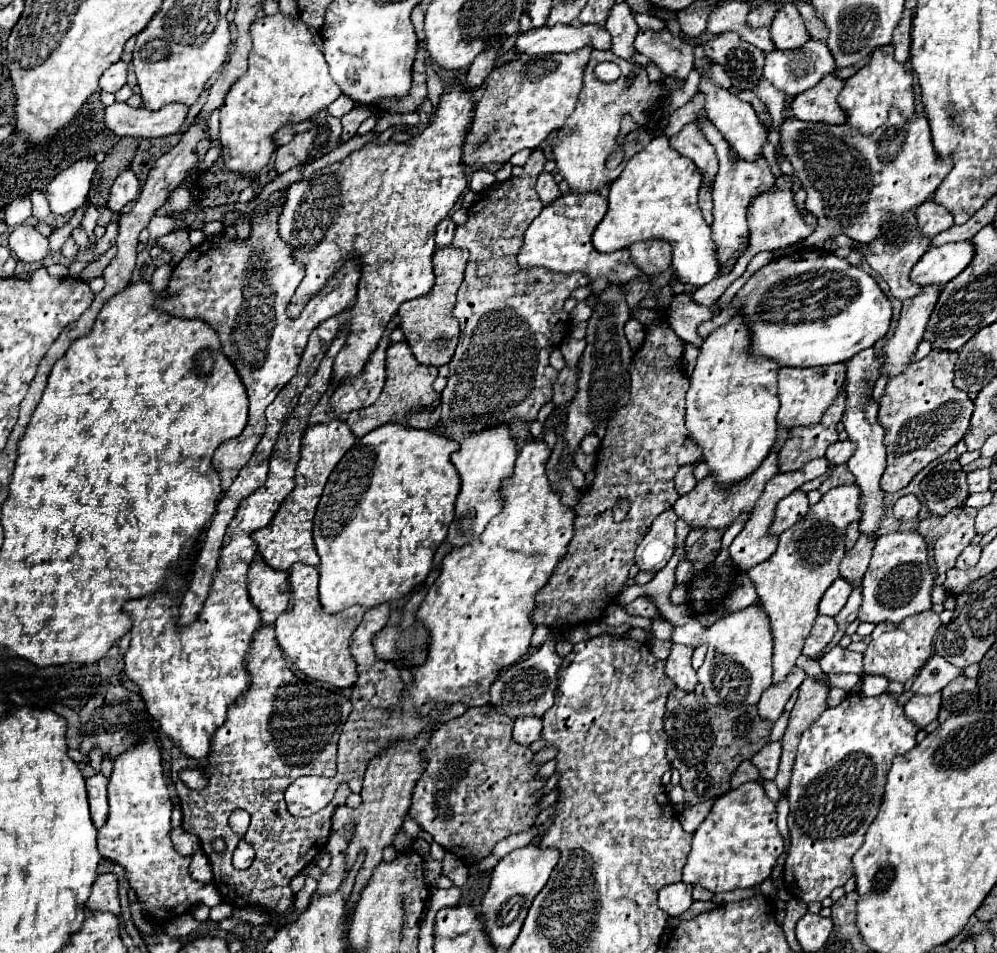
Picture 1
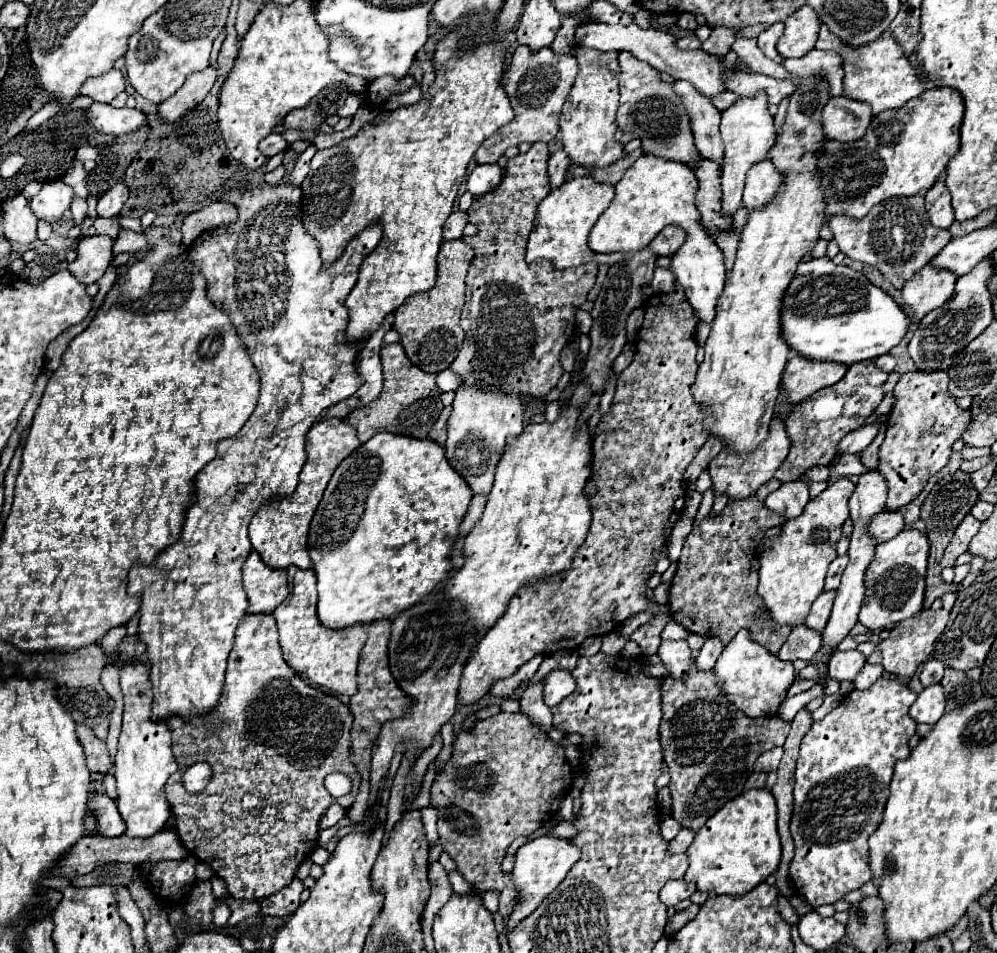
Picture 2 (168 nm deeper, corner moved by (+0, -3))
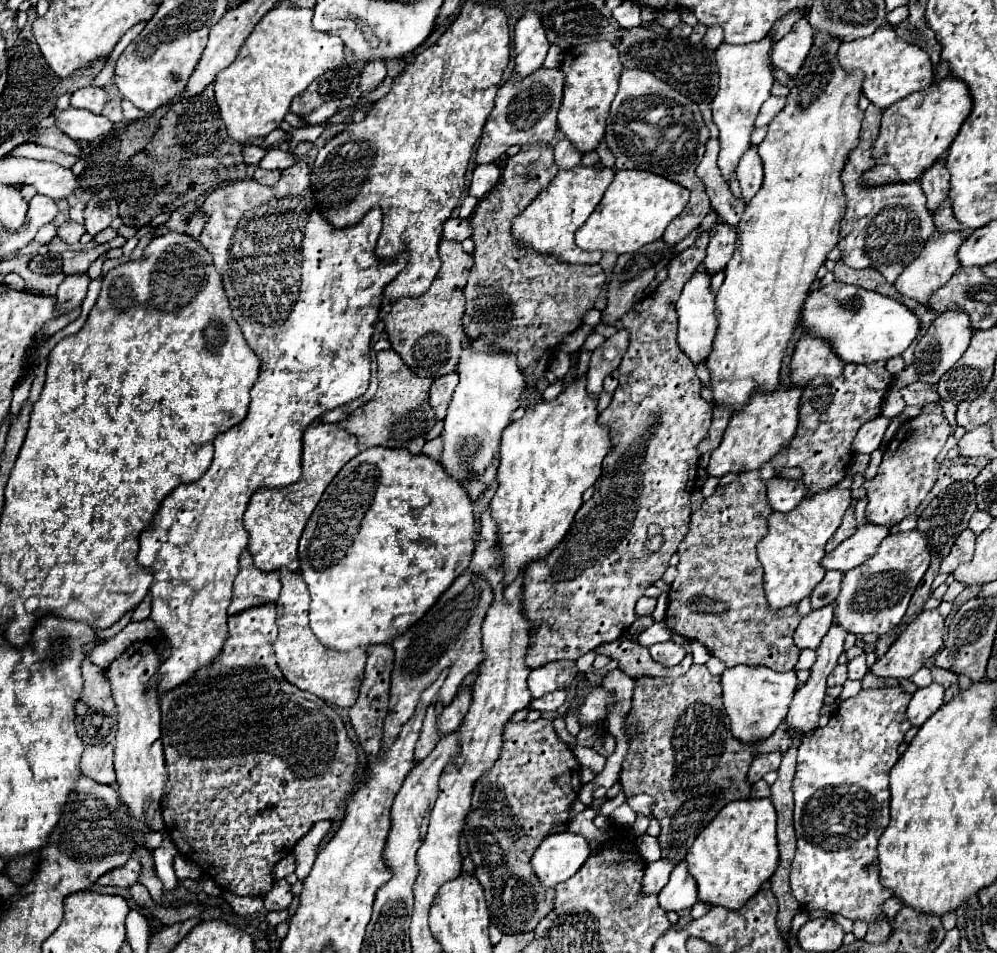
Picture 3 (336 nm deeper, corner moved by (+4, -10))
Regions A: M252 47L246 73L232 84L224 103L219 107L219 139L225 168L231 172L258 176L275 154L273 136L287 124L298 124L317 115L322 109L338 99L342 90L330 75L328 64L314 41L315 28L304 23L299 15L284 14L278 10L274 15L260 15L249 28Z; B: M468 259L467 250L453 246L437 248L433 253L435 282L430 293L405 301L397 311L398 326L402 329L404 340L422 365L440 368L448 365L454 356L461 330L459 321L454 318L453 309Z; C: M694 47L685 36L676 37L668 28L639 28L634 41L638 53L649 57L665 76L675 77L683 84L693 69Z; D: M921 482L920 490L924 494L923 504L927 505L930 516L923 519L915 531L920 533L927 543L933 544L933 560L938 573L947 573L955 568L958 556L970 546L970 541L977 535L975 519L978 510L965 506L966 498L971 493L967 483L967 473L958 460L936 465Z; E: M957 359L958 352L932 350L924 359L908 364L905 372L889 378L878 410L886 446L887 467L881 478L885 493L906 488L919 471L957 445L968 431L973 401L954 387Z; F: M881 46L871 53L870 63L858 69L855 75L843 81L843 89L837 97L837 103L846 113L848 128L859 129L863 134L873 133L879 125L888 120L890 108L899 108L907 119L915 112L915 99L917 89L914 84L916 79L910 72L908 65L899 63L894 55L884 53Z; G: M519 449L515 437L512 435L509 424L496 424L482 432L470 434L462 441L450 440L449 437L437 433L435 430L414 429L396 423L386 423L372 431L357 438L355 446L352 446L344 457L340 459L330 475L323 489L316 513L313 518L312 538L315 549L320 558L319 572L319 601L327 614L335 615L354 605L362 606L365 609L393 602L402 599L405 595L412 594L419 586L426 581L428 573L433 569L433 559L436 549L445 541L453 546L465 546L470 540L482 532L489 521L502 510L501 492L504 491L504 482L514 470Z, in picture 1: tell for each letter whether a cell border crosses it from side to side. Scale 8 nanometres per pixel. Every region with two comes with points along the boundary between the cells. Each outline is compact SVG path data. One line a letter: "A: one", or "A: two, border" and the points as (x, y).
A: one
B: one
C: one
D: two, border (964, 506), (956, 506), (943, 516), (930, 514)
E: one
F: one
G: two, border (459, 442), (449, 457), (460, 479), (460, 488), (454, 501), (454, 516), (446, 540)

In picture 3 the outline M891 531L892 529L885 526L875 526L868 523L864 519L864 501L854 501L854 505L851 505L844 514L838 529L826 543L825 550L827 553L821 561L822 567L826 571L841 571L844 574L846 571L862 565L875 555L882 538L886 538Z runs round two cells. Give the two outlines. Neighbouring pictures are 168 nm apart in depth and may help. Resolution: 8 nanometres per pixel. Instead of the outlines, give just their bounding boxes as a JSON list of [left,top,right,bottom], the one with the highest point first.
[[821,501,892,574],[825,505,857,553]]

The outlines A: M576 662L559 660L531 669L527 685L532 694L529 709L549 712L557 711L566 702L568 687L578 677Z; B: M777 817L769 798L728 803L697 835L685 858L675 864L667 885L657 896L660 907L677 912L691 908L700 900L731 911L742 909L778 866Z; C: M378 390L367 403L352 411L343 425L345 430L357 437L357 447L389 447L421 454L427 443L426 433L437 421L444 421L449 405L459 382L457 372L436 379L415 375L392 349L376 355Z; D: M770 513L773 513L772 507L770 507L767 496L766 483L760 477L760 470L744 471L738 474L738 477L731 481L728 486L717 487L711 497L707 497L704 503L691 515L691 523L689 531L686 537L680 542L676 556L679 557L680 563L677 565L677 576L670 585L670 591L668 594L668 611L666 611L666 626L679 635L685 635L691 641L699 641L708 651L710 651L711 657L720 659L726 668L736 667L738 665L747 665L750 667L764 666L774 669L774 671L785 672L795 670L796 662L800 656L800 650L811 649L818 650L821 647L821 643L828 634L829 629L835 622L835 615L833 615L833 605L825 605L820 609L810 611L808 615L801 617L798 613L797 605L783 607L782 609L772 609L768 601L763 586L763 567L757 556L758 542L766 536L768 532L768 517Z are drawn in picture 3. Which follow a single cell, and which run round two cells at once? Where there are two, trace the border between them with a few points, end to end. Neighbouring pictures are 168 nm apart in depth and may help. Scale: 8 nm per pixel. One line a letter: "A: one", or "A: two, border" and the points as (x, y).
A: two, border (567, 691), (563, 688), (558, 688), (533, 698)
B: two, border (683, 859), (689, 874), (695, 881), (698, 899)
C: two, border (433, 380), (429, 386), (427, 402), (433, 410), (436, 421)
D: two, border (802, 617), (792, 635), (793, 642), (800, 649)

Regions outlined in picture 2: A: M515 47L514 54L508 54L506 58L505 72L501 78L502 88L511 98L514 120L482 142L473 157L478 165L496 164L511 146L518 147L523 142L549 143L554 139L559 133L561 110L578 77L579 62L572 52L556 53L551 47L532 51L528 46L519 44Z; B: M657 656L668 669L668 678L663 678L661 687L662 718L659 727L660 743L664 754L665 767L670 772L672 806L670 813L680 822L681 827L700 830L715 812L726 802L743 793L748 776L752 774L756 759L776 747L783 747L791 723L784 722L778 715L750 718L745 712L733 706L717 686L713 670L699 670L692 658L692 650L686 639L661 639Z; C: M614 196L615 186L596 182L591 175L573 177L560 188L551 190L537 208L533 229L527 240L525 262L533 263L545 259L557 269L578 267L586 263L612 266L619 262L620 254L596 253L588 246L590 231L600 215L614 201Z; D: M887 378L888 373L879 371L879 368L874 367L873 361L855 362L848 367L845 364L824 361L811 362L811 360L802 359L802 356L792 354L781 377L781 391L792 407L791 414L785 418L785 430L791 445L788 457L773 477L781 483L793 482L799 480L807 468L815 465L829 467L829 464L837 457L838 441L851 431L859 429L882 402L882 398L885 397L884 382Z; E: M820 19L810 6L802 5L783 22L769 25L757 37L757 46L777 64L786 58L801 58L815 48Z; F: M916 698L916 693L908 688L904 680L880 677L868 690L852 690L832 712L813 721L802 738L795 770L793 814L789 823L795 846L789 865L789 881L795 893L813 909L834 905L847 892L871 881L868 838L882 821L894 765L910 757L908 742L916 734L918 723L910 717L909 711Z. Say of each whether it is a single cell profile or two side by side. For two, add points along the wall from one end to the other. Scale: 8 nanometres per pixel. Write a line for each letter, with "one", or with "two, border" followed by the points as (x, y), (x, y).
A: one
B: two, border (693, 664), (689, 668), (684, 680), (670, 677)
C: one
D: two, border (849, 367), (844, 375), (832, 386), (819, 390), (792, 409)
E: two, border (783, 23), (782, 32), (775, 44), (775, 49), (783, 58)
F: one

